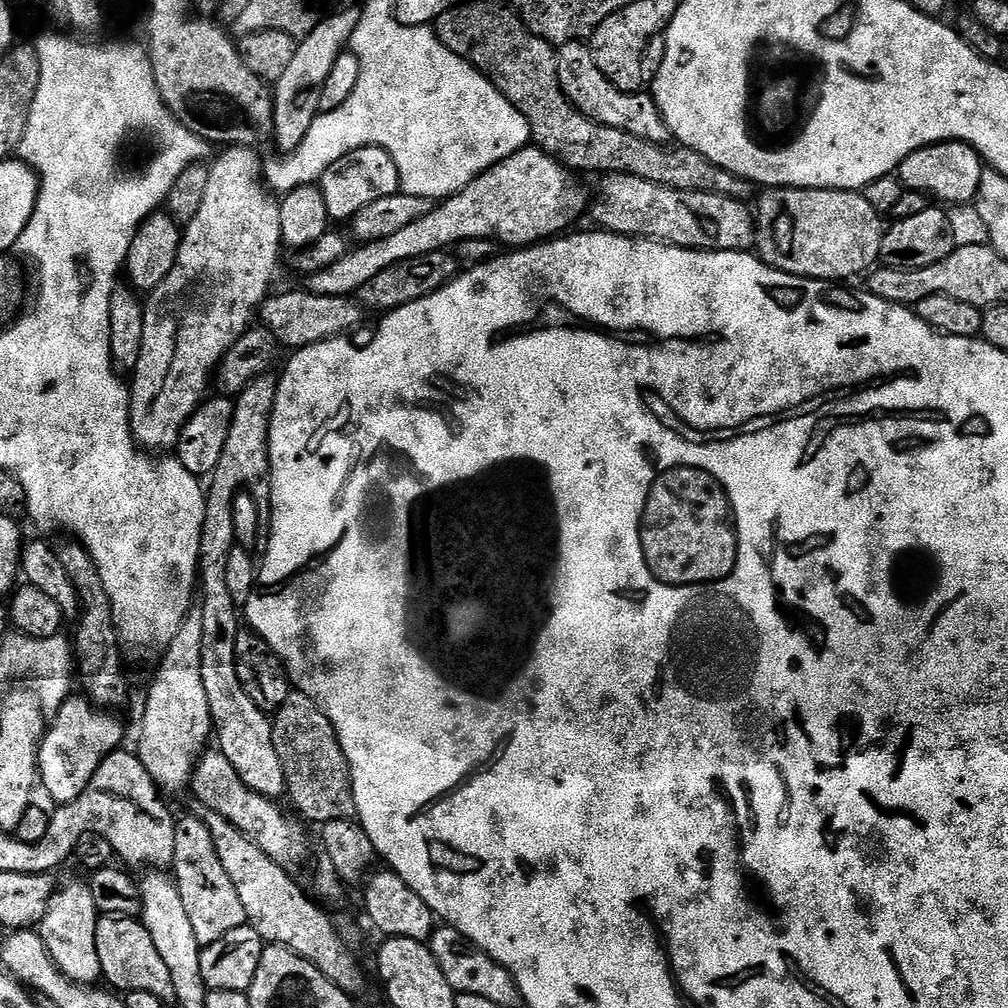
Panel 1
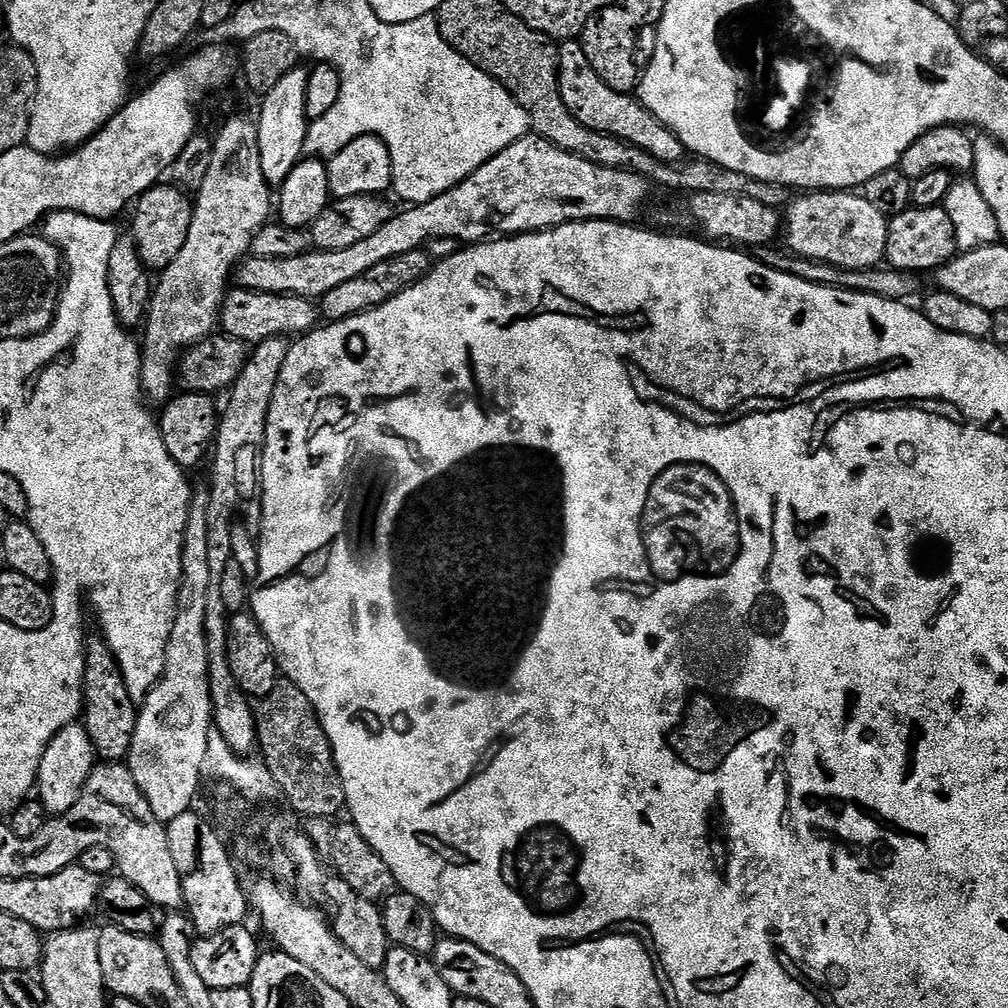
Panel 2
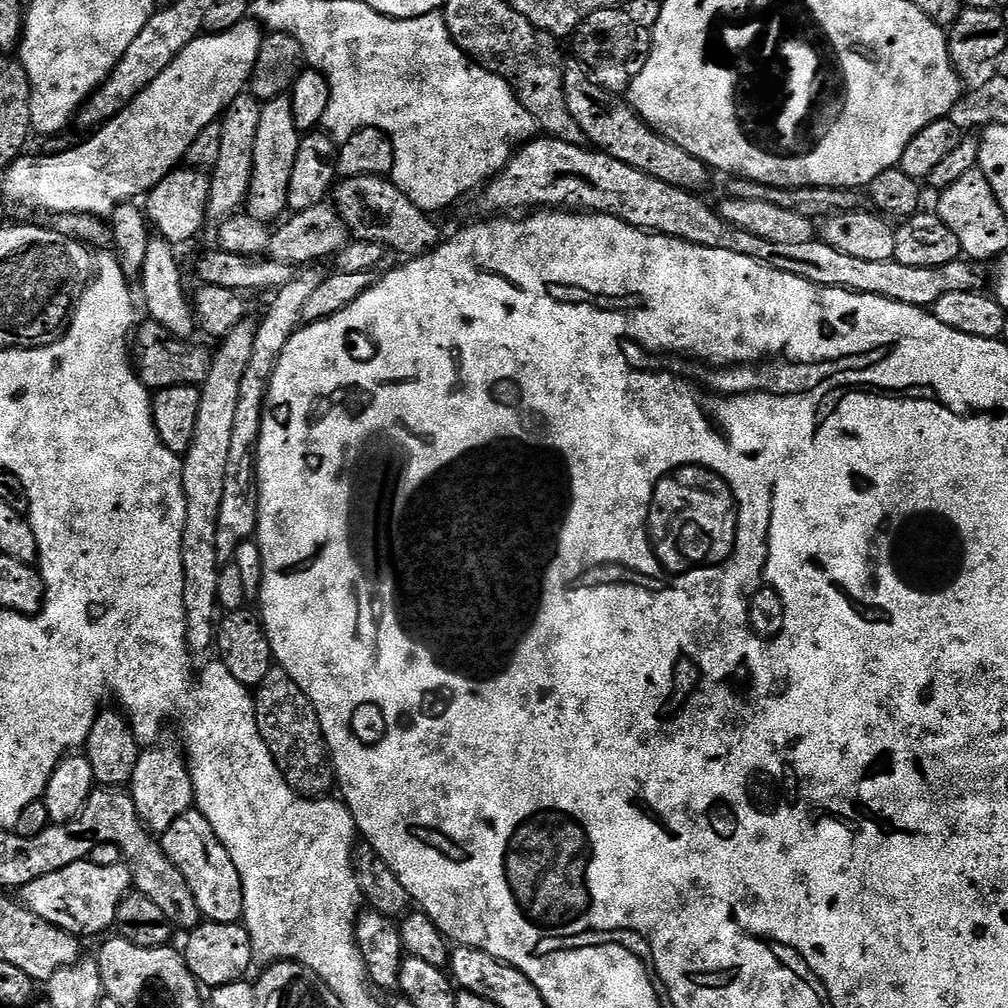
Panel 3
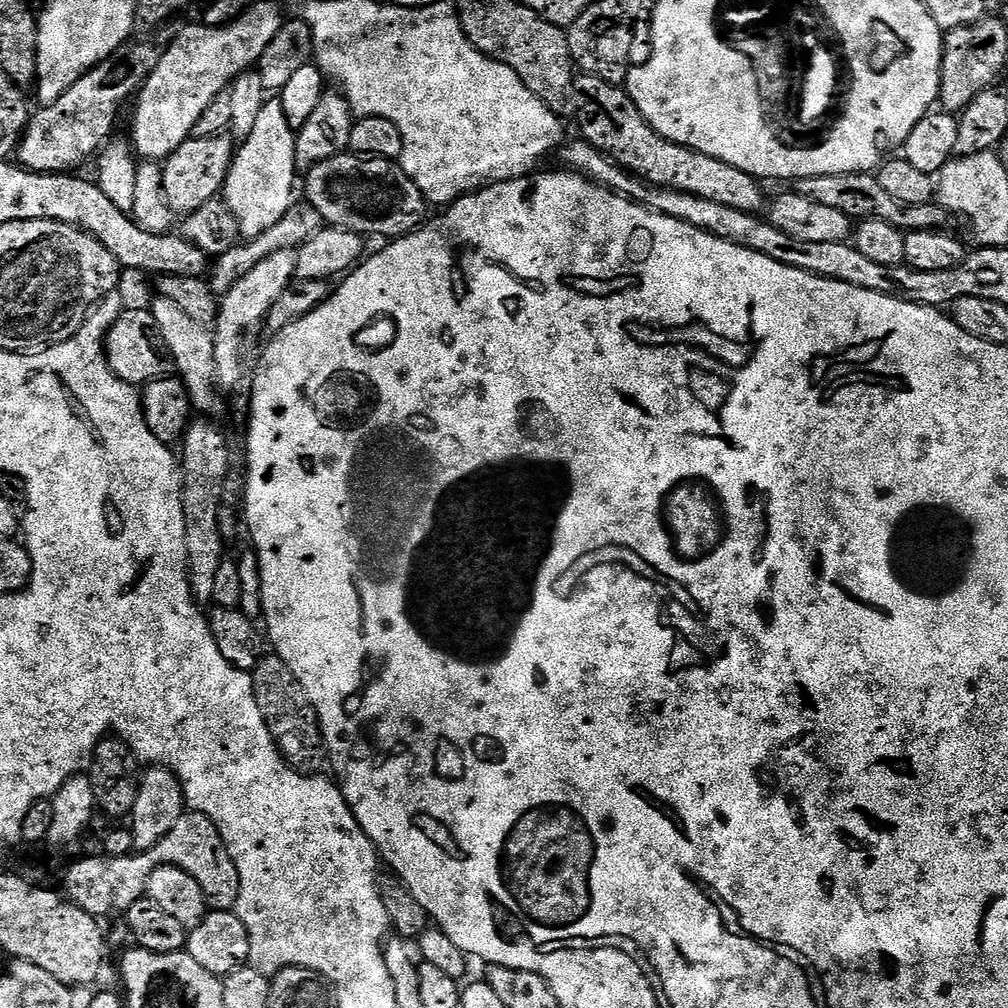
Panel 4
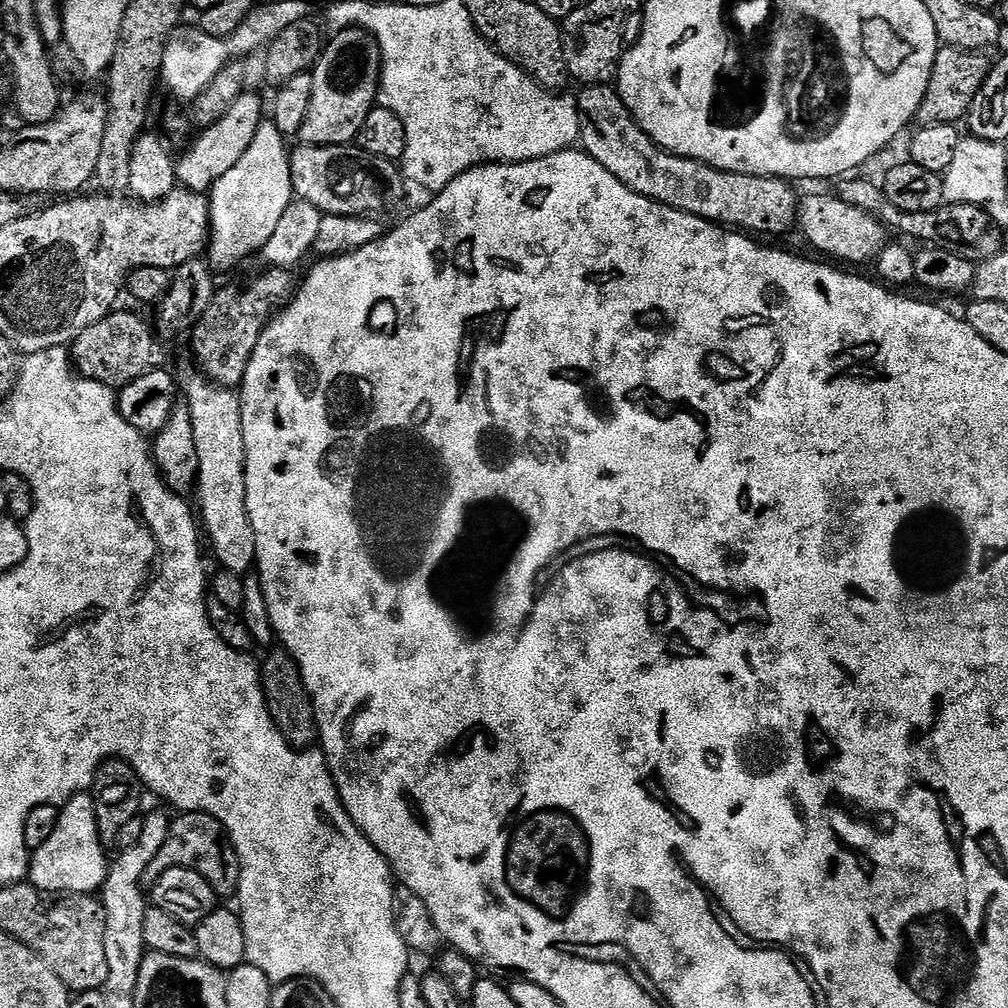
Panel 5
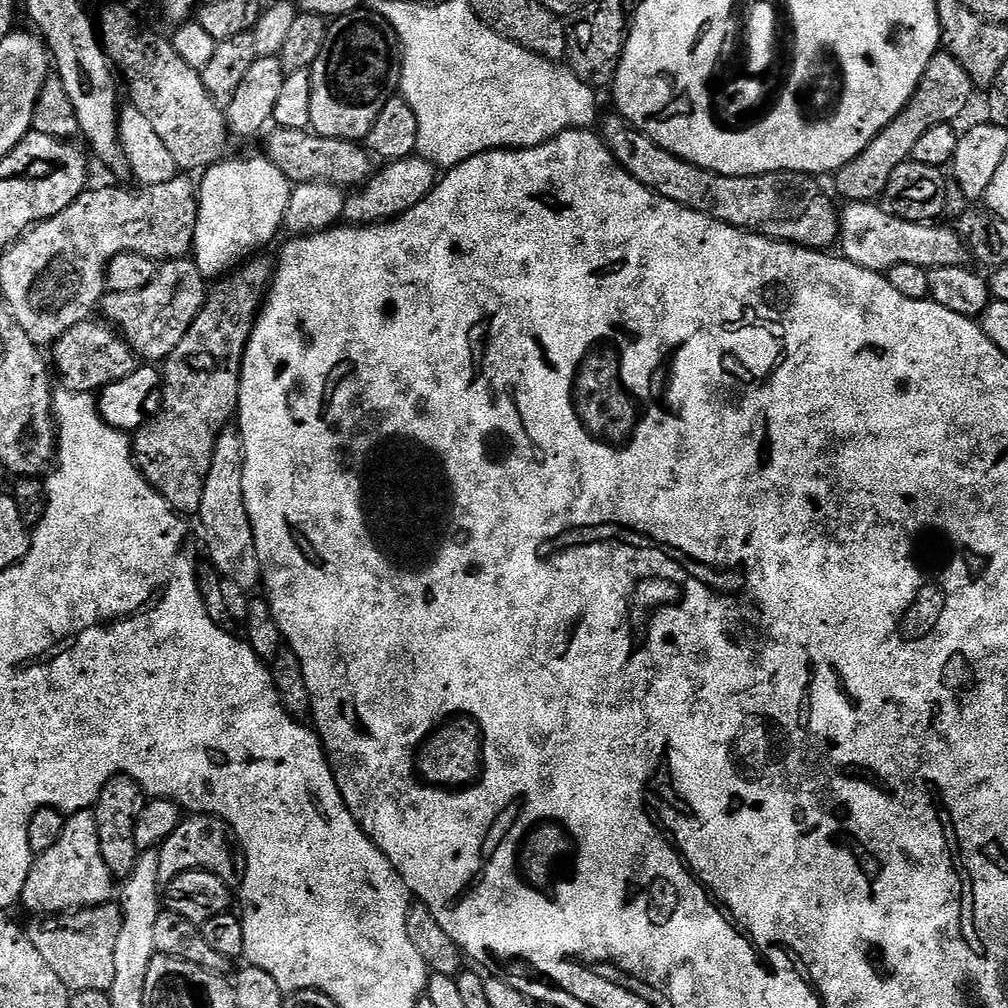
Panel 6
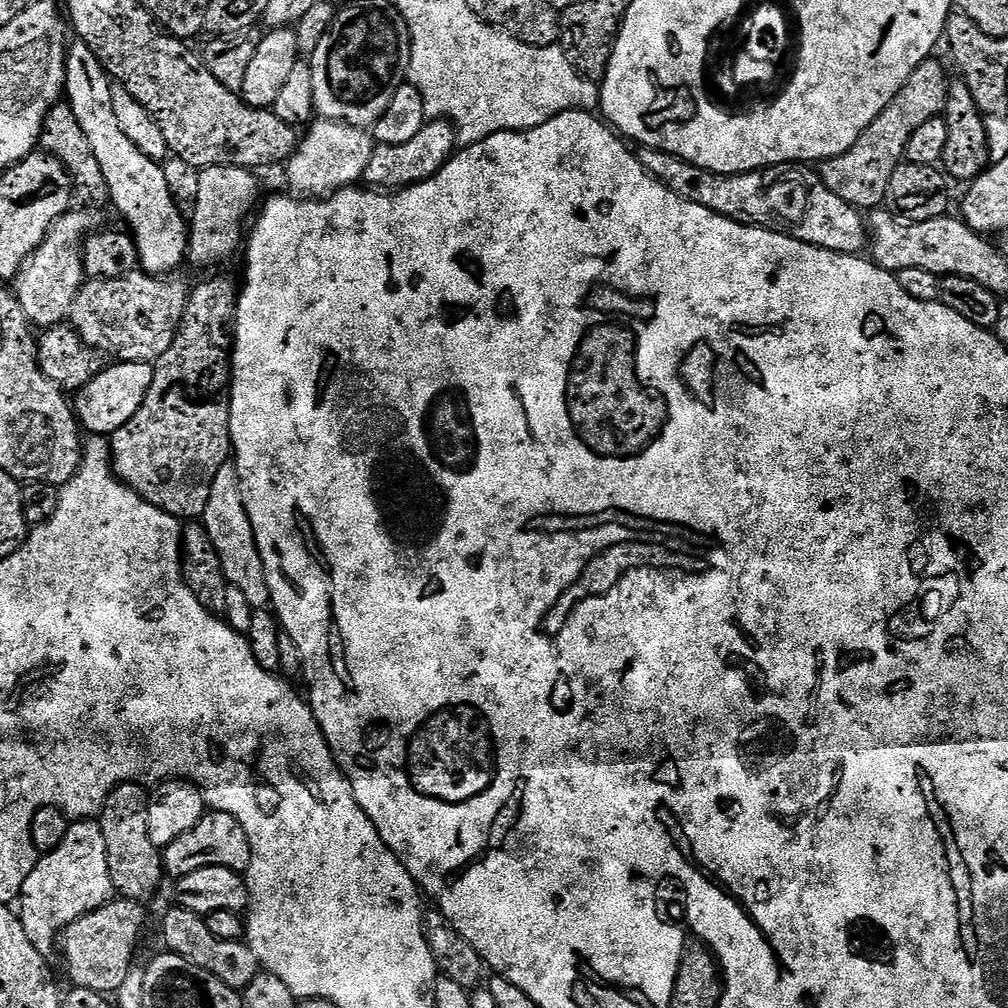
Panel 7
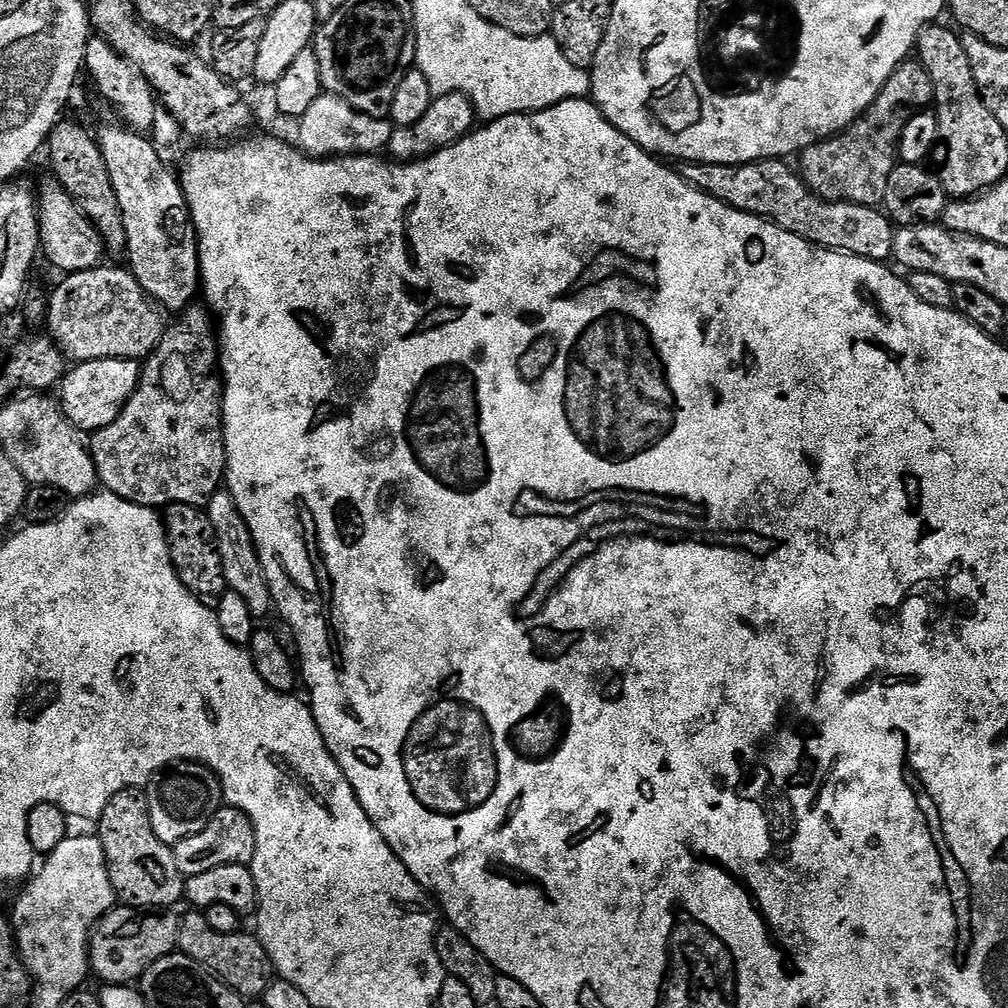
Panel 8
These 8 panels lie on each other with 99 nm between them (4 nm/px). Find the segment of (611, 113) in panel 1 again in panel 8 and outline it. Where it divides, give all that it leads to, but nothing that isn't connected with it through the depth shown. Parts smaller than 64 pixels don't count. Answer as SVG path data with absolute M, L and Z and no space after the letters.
M783 159L755 160L753 164L693 164L685 163L679 169L680 177L695 188L718 198L734 210L742 210L751 216L761 216L769 224L776 224L795 236L801 236L806 242L817 244L820 248L831 248L834 252L844 252L848 256L861 256L867 260L888 262L893 259L894 238L897 229L879 207L866 204L847 204L823 200L815 196L795 171L787 168Z

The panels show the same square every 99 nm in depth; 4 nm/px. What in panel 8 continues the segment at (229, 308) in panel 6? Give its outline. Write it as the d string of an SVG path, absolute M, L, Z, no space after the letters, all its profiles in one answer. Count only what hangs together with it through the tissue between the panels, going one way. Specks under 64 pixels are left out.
M196 302L184 309L175 317L176 325L169 327L164 333L164 337L160 340L160 345L156 347L156 351L143 361L140 370L140 381L134 390L134 394L126 402L126 406L118 414L118 418L114 418L114 422L110 422L110 426L106 426L102 430L91 433L90 451L92 461L96 467L96 475L99 483L103 485L107 491L115 494L118 498L122 498L131 504L137 504L143 508L151 508L153 510L163 510L169 504L185 504L186 506L194 506L203 509L211 500L214 493L221 491L222 485L226 480L226 450L224 449L224 385L218 367L218 332L214 327L214 316L211 311L203 303Z

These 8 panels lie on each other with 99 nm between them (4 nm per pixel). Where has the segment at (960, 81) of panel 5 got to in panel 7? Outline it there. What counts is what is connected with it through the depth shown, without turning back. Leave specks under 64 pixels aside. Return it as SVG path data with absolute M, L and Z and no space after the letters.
M936 58L922 61L918 70L910 74L906 86L902 86L902 90L898 90L898 94L888 103L886 110L882 110L882 114L866 126L858 142L854 142L846 154L838 154L819 165L818 171L825 186L834 190L842 202L850 202L850 206L861 210L879 209L886 198L890 177L899 164L905 163L904 147L910 142L910 134L934 117L943 116L949 83L950 75Z

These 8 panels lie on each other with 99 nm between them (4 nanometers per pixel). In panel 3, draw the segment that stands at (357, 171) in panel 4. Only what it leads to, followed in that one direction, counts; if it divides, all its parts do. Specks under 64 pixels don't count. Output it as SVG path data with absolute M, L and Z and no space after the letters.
M346 176L335 185L334 207L336 212L346 222L349 233L357 240L374 240L386 245L389 249L397 248L408 258L415 258L432 251L441 243L440 228L433 217L424 212L400 189L388 176Z

